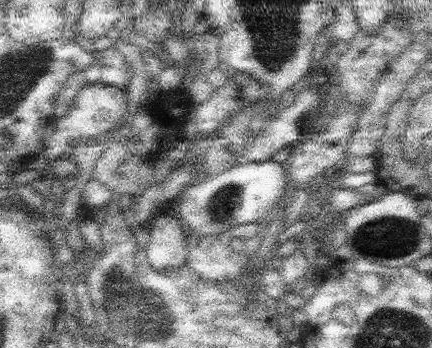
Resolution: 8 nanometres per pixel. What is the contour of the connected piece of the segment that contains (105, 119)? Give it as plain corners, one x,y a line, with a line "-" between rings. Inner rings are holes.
87,83
80,89
70,110
54,121
56,130
50,135
50,142
46,144
48,160
54,162
56,158
67,155
69,144
73,148
78,142
94,143
96,137
116,128
125,112
127,112
127,94
122,89
111,84

